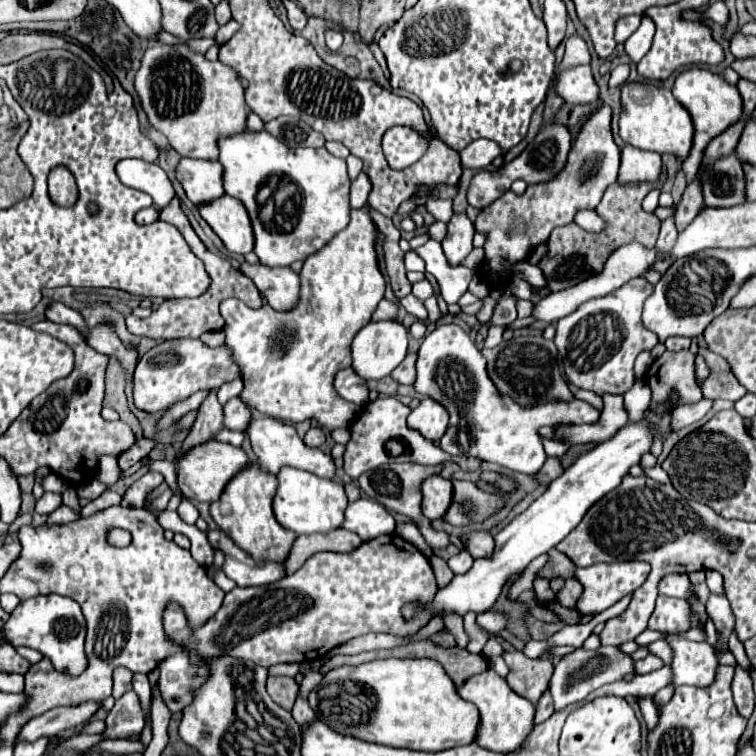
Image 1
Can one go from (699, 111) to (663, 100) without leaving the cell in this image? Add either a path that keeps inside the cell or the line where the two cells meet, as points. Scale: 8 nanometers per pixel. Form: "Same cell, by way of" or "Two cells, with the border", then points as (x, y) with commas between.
Two cells, with the border (671, 91), (672, 95), (688, 110), (694, 124), (692, 148), (688, 158), (683, 160)

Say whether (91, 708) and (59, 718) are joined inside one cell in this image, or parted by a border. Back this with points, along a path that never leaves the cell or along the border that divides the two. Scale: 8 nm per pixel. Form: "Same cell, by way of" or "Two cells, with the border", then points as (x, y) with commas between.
Same cell, by way of (75, 717)

